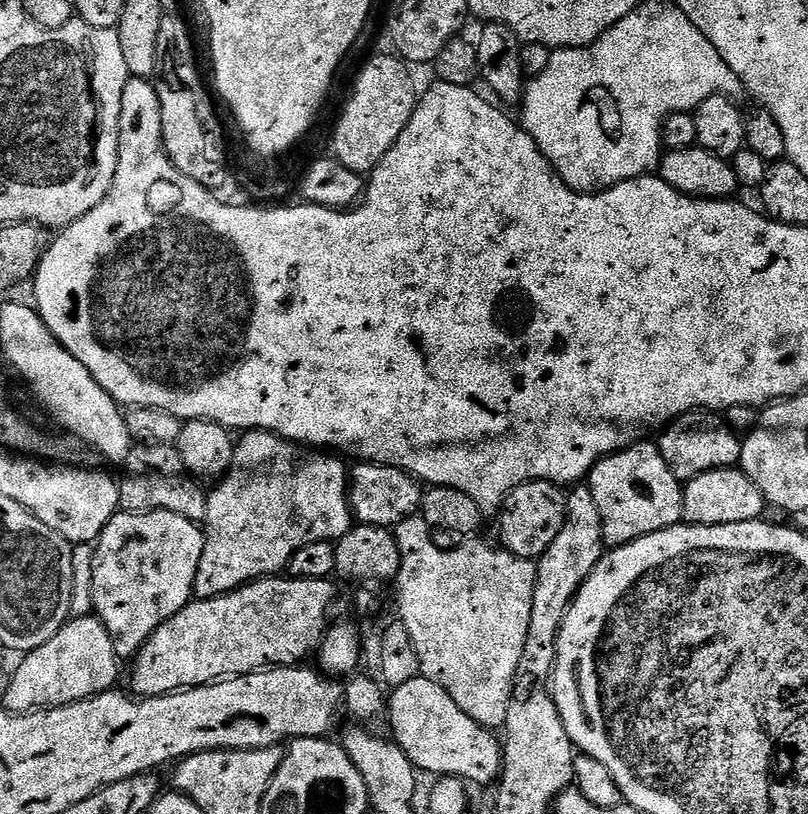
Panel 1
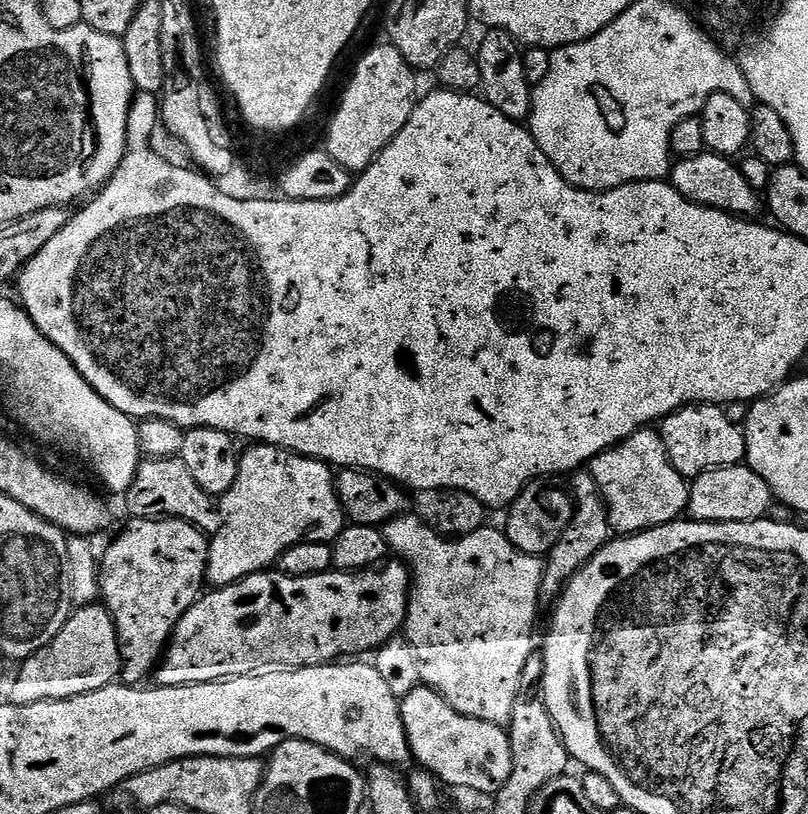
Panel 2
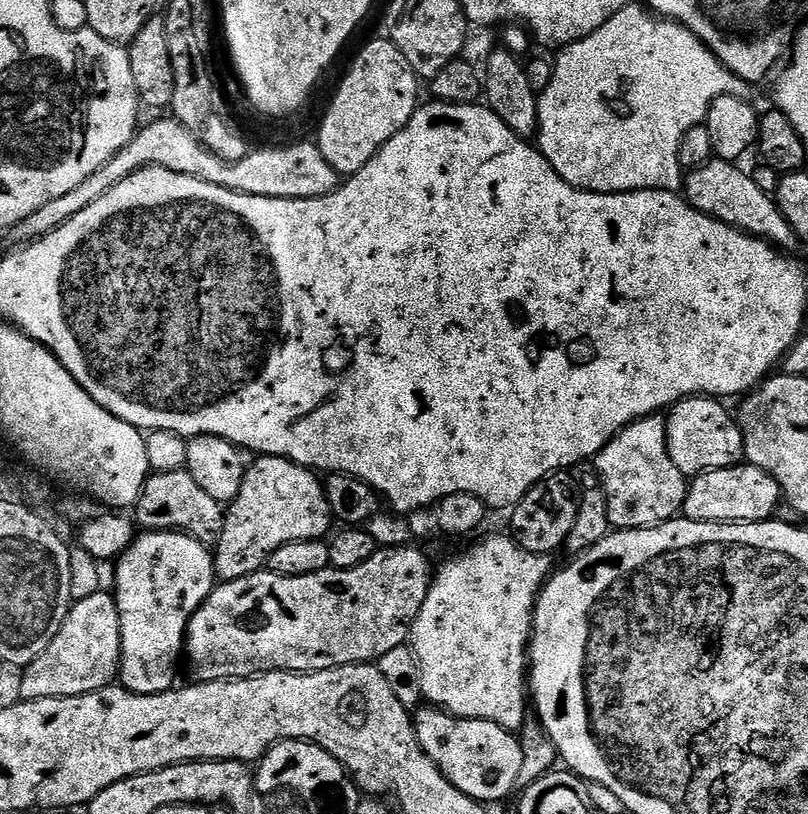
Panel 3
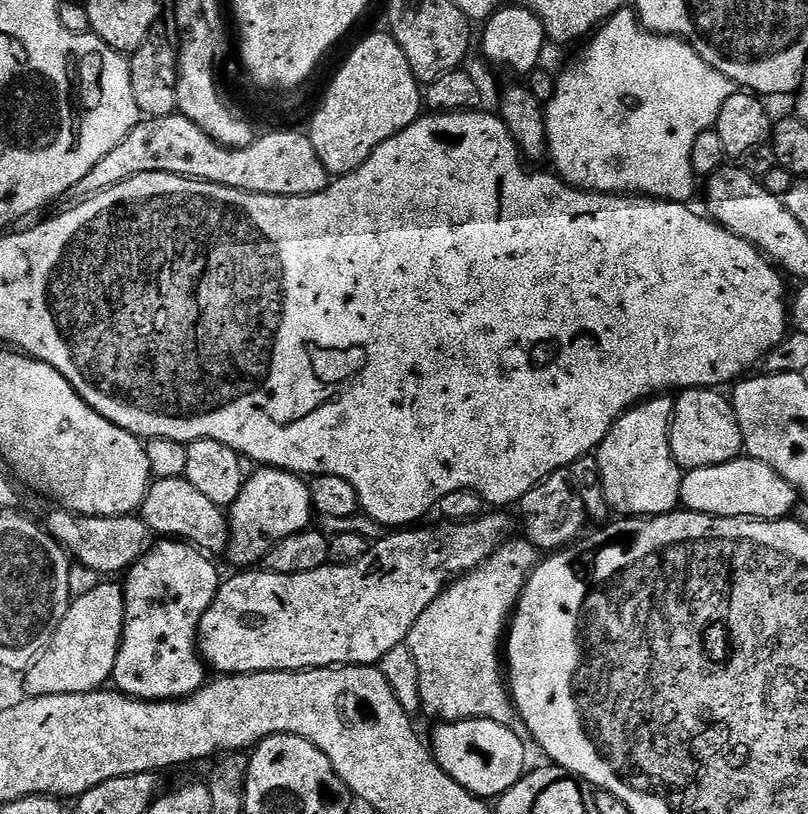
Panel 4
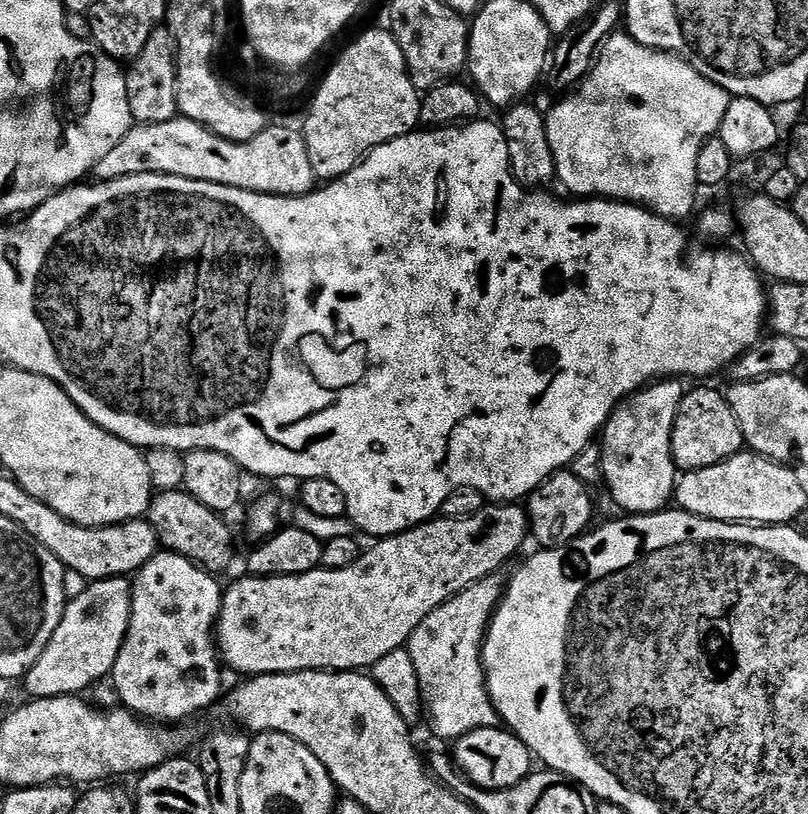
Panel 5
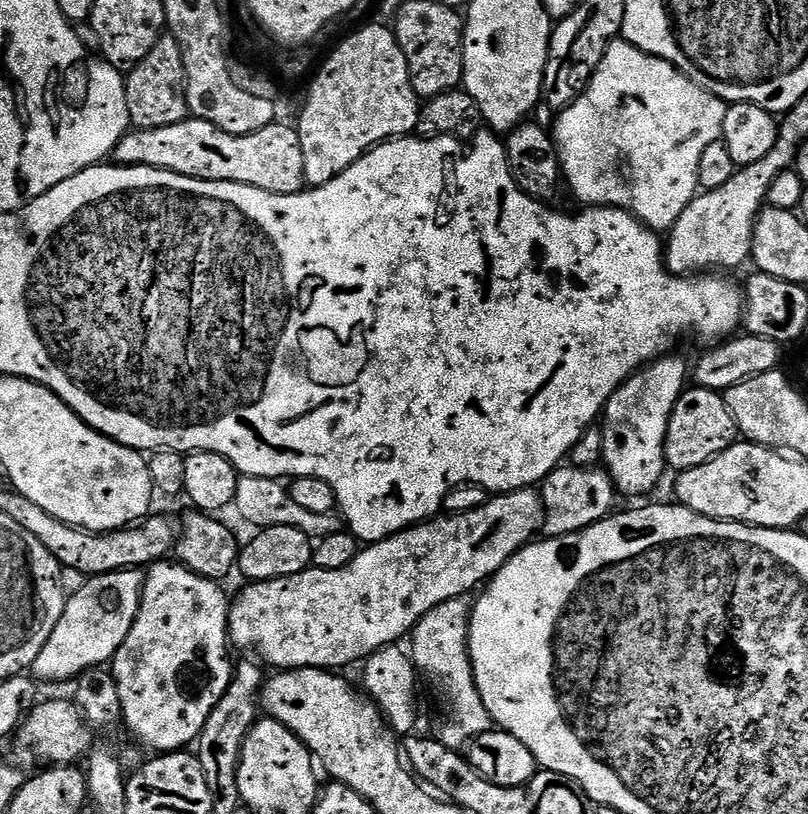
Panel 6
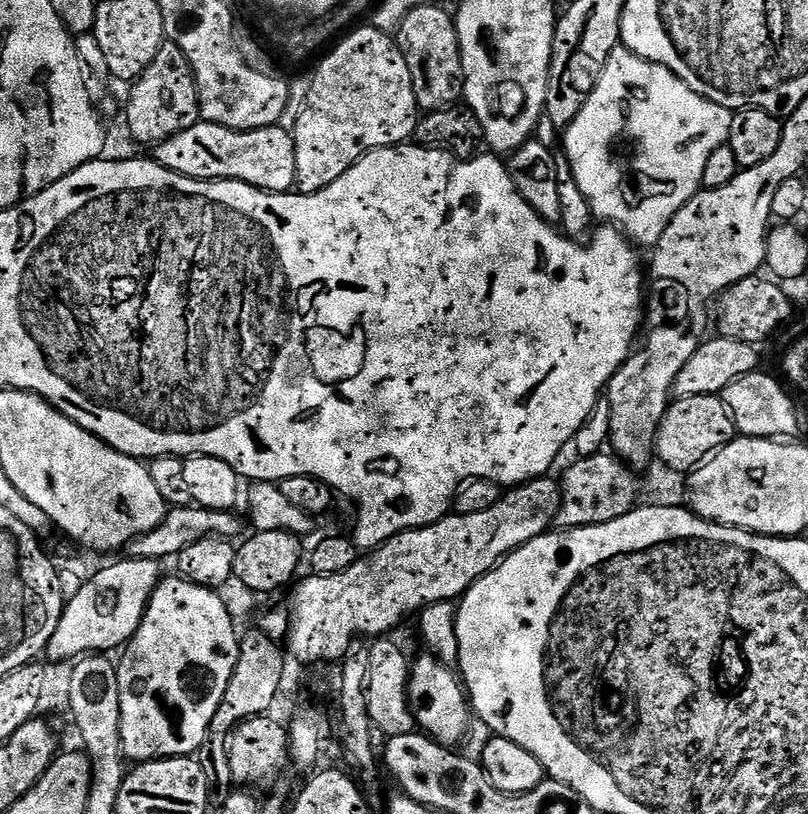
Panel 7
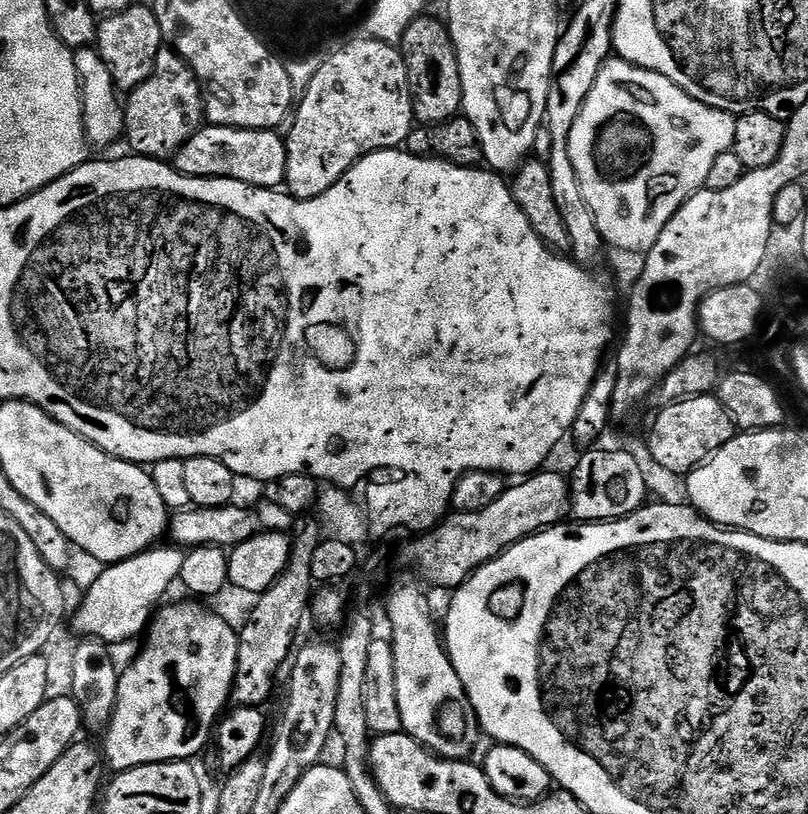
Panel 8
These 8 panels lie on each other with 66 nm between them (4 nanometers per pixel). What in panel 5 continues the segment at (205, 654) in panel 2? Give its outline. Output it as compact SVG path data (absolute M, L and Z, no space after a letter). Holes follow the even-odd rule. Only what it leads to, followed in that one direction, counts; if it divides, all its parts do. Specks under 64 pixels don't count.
M492 502L480 508L473 516L459 516L456 520L447 518L433 518L424 524L418 525L405 532L400 532L397 536L385 536L377 539L372 549L361 551L360 556L350 566L345 568L315 568L312 572L298 574L297 576L254 576L245 575L245 580L236 580L232 585L225 587L220 601L220 617L216 620L216 631L214 633L218 645L219 655L223 663L228 664L236 672L241 672L241 677L251 678L254 676L269 676L270 674L286 674L287 672L323 672L331 670L333 672L354 672L357 670L371 670L385 654L390 654L390 650L398 650L405 647L408 639L418 630L422 618L438 606L442 606L450 598L454 598L462 590L474 586L482 578L491 576L501 571L500 567L519 550L530 536L528 527L527 511L516 502Z

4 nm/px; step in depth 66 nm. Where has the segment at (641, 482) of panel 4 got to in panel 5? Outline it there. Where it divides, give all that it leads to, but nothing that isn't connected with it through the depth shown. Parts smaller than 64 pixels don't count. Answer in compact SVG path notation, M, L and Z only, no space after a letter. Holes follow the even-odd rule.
M676 378L653 382L638 392L632 393L612 411L612 417L604 423L602 429L602 470L604 471L603 487L608 487L612 500L624 514L645 516L651 512L662 512L669 507L676 491L678 469L672 461L672 431L678 406L686 391L685 385Z

